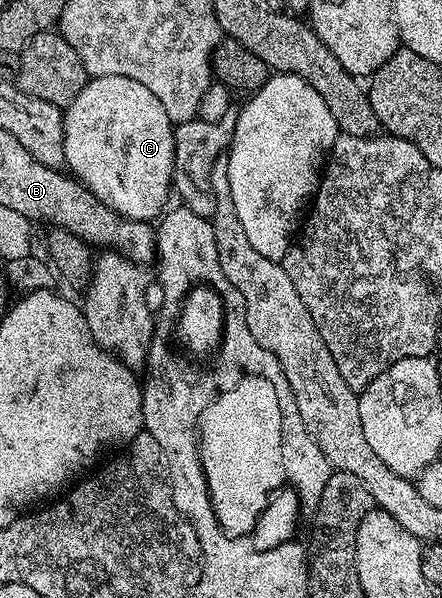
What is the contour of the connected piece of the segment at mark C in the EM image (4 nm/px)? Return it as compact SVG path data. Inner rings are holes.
M96 76L88 79L87 84L73 99L62 109L63 114L63 159L70 175L96 195L101 202L105 202L107 208L112 208L117 214L128 216L130 220L154 221L164 211L163 203L173 192L173 177L175 175L175 130L169 114L161 107L161 102L147 87L141 86L141 82L133 82L128 76Z

